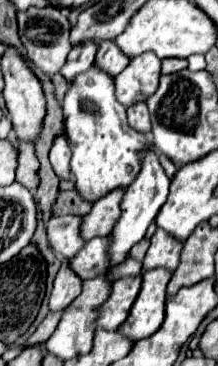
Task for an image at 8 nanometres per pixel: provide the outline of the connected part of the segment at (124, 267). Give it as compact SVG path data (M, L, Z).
M127 260L127 262L123 262L121 266L115 266L113 268L113 276L109 276L109 280L113 282L115 278L123 278L123 276L137 276L139 272L141 272L141 262L135 262L135 260Z

